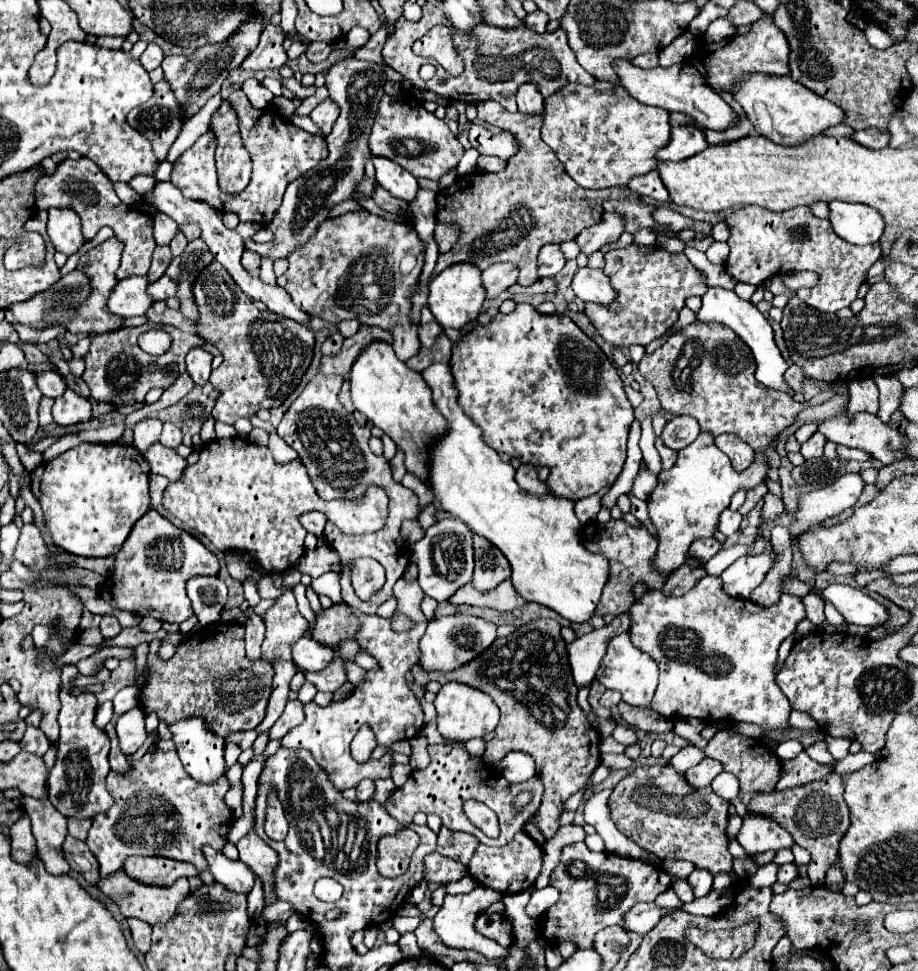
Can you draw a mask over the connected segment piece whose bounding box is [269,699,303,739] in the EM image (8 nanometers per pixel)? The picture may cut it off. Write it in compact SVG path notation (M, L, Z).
M287 701L285 711L275 721L275 725L269 731L269 739L281 739L287 731L291 731L295 725L303 721L303 703L301 701Z

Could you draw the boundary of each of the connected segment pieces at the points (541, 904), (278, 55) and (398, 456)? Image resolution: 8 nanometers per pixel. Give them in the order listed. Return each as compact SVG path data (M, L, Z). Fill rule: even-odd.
M547 885L545 889L533 889L531 901L526 907L527 915L532 919L540 917L541 913L545 913L557 899L559 899L559 891L551 885Z
M267 25L261 33L259 45L251 55L243 61L241 69L245 71L267 71L275 67L283 67L287 63L287 53L283 49L283 31L281 27Z
M397 447L397 453L395 453L395 457L391 459L391 469L393 469L393 477L397 479L397 481L401 481L403 479L403 475L405 475L405 465L403 465L403 461L405 461L405 453L403 453L403 449L401 447Z

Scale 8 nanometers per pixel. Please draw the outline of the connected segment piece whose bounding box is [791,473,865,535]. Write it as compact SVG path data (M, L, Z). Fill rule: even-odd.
M847 473L825 489L801 495L795 521L791 525L791 535L801 535L813 523L821 523L853 507L863 487L865 487L865 481L859 473Z

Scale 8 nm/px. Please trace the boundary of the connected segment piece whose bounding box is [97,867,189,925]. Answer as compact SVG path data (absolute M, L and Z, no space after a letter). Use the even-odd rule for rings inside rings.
M123 867L117 869L115 873L111 873L111 877L99 879L97 887L119 905L119 909L125 917L137 917L137 919L147 921L149 925L155 925L157 921L171 919L173 913L177 911L177 905L189 893L189 881L185 877L175 881L175 885L163 889L163 887L157 887L157 885L139 885L139 881L131 881L131 877L127 877L127 873L123 873Z

